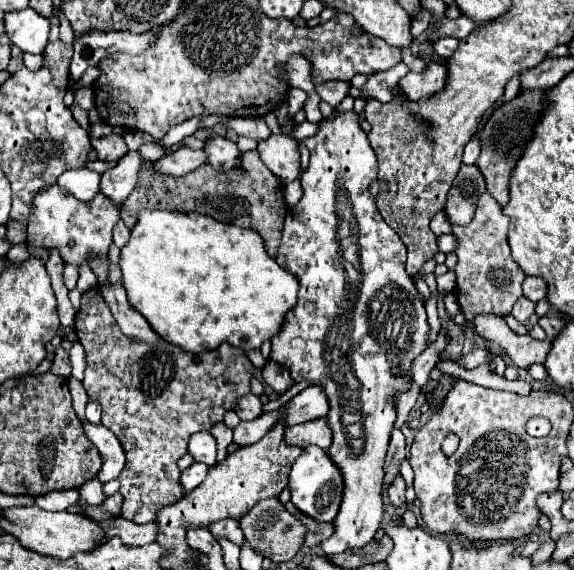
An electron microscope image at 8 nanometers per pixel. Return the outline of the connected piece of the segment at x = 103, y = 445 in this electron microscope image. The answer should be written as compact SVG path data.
M87 420L83 424L83 428L85 428L87 438L97 446L97 450L101 452L101 458L103 458L103 466L101 466L97 478L101 482L115 480L125 466L125 454L123 454L123 448L121 448L117 436L103 424L91 424Z

